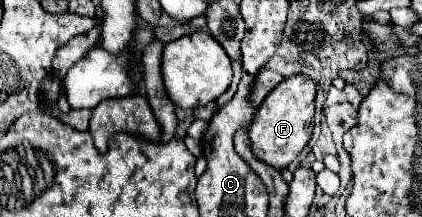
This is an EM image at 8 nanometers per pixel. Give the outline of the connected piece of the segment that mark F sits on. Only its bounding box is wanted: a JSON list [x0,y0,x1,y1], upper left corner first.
[248,74,316,170]

